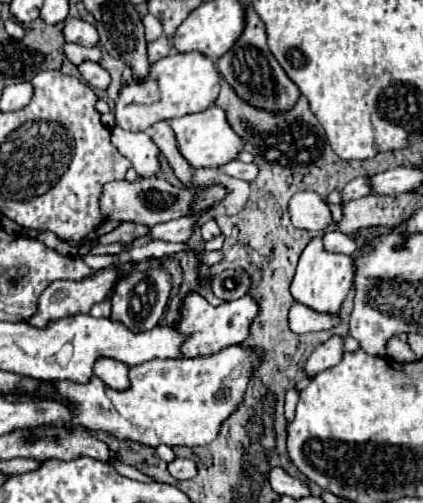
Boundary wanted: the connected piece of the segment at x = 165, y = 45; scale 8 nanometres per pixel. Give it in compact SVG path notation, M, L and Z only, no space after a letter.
M166 35L156 39L154 43L148 43L148 59L150 59L150 63L156 63L158 59L166 57L170 53L170 49L172 49L172 43L170 43L170 39Z

